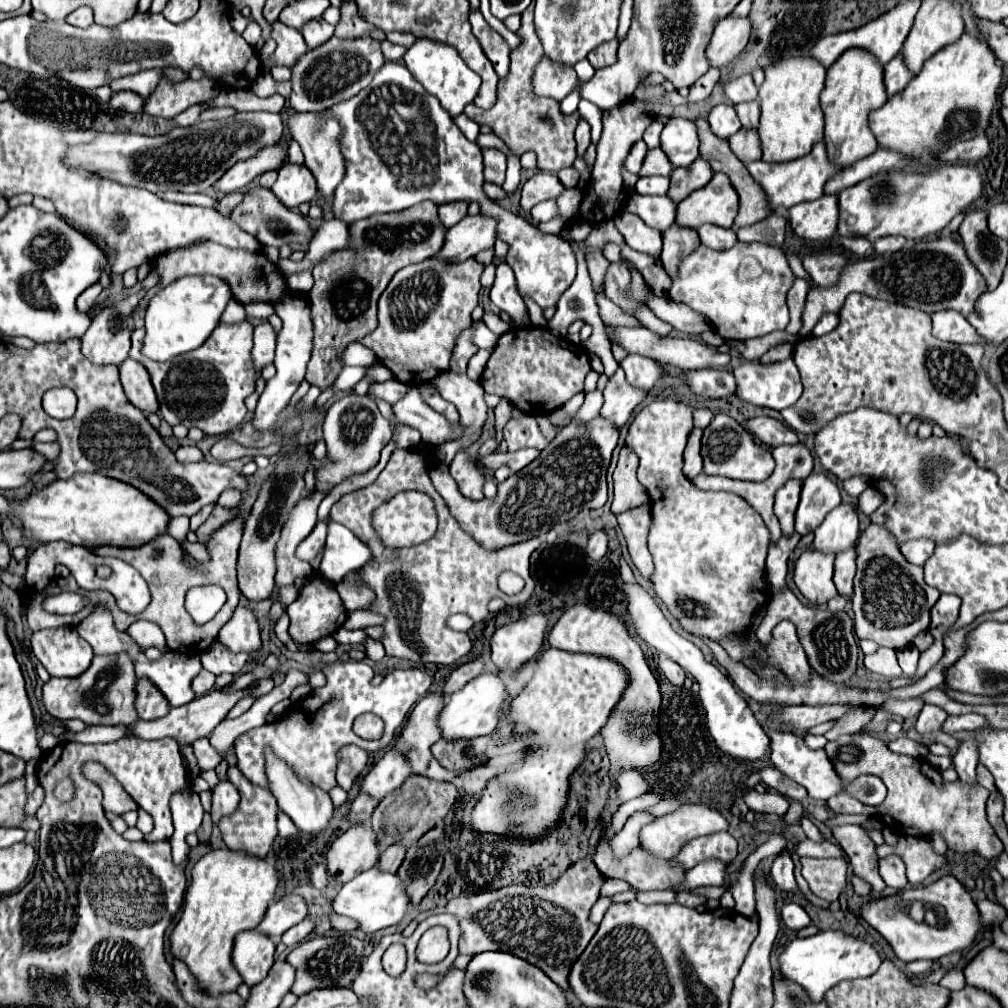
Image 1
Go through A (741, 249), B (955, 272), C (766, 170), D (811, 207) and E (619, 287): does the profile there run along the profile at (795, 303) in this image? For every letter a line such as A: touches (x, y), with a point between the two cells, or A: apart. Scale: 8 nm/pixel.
A: touches (787, 304)
B: touches (803, 311)
C: apart
D: apart
E: apart

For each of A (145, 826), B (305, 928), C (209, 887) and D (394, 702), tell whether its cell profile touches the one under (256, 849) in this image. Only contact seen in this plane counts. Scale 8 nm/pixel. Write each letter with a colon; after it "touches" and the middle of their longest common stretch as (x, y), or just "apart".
A: apart
B: apart
C: touches (247, 853)
D: touches (248, 779)

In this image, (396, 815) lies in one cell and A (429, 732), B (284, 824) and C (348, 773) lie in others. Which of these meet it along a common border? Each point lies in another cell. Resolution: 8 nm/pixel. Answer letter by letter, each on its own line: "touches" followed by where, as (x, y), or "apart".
A: touches (432, 778)
B: apart
C: apart

